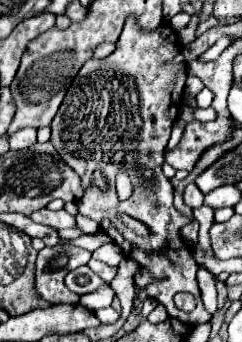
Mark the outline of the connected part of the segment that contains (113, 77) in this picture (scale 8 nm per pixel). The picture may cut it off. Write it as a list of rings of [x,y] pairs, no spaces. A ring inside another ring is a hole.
[[[129,16],[115,52],[103,60],[87,60],[71,82],[65,100],[51,122],[51,142],[59,156],[81,176],[85,194],[77,202],[79,214],[97,220],[101,230],[115,240],[127,258],[149,268],[151,274],[159,278],[159,282],[147,286],[149,298],[163,304],[171,318],[199,326],[209,322],[211,314],[203,308],[195,280],[199,266],[187,244],[181,240],[181,228],[193,218],[175,210],[173,186],[161,170],[171,126],[179,116],[179,102],[187,78],[185,62],[183,68],[177,62],[177,42],[177,32],[167,20],[153,32],[147,32],[139,28],[133,16]],[[119,170],[127,172],[135,186],[133,196],[125,202],[117,200],[115,194],[115,174]],[[119,214],[143,222],[149,228],[149,236],[143,238],[131,232],[121,224]],[[177,292],[189,292],[195,296],[197,308],[191,314],[175,308],[173,296]]]

